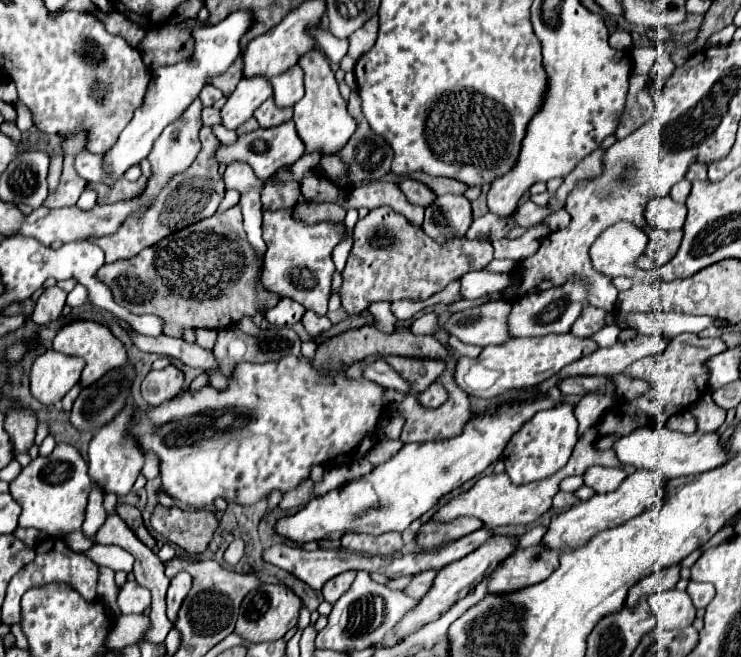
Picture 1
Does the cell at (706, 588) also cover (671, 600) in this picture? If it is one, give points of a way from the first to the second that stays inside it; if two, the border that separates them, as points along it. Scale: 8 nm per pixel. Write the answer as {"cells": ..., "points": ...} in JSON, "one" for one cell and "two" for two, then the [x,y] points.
{"cells":"two","points":[[686,591],[686,593],[688,593],[688,595],[690,595],[690,597],[692,598],[694,607],[696,607],[697,610]]}

